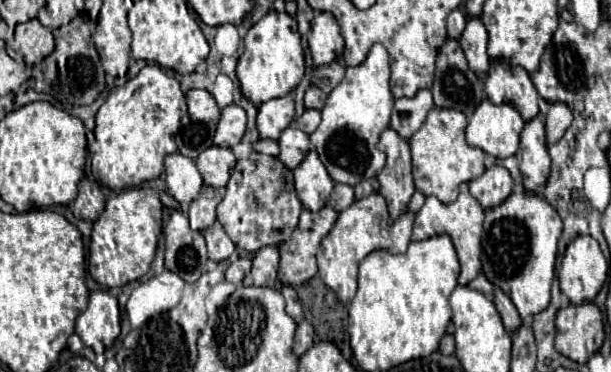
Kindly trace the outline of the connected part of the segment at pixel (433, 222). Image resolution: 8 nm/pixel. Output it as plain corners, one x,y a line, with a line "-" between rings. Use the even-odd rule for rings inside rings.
461,184
459,198
451,204
439,202
435,196
429,196
423,204
423,208
415,216
413,224
413,240
425,240
433,238
437,234
447,234
453,240
453,246
457,250
459,262
461,262
461,274
457,278
457,284
465,286
469,284
481,270
481,232
483,232
483,208
481,204
469,194
469,186

